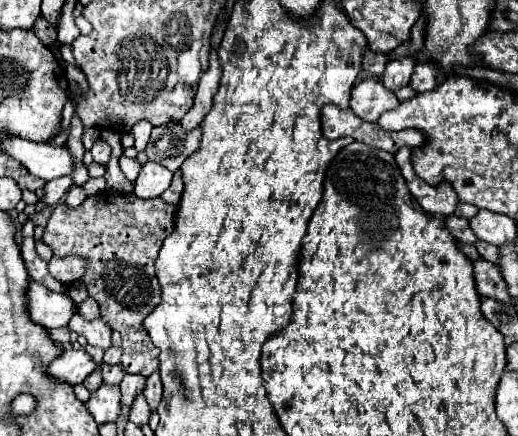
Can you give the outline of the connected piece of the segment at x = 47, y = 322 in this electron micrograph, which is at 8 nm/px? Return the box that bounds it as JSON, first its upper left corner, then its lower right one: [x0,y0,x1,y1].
[29,280,77,328]

